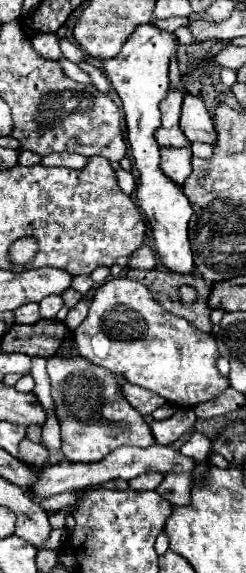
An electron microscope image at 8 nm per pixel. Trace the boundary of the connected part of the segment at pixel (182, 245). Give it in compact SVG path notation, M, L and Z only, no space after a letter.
M155 23L139 25L133 35L125 41L123 49L117 57L103 61L103 69L115 87L117 95L123 101L125 123L127 123L127 137L131 145L131 155L135 167L139 171L139 185L135 191L137 205L145 213L151 223L151 233L155 241L155 251L159 261L167 271L189 275L195 271L193 253L189 247L187 237L187 223L191 217L191 205L185 197L183 189L169 181L159 171L159 145L155 143L155 129L161 125L159 103L169 93L169 59L177 51L177 37L175 33L159 29Z

